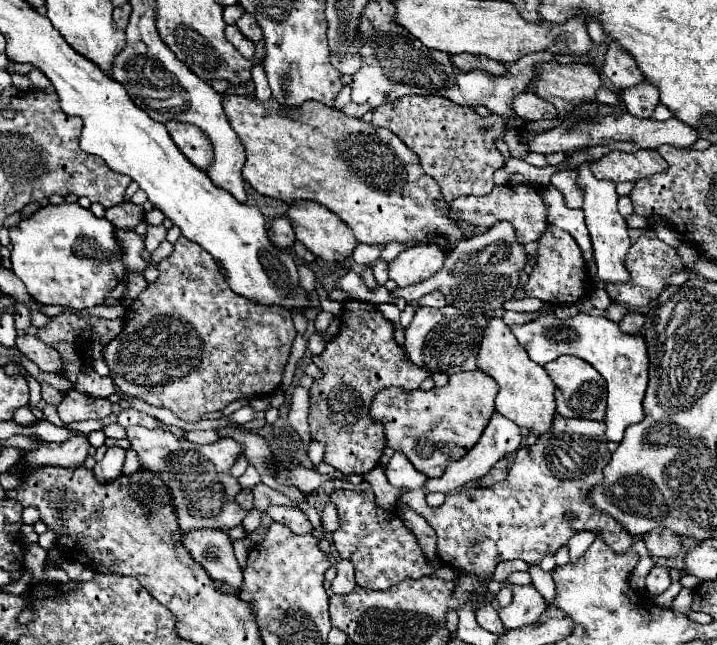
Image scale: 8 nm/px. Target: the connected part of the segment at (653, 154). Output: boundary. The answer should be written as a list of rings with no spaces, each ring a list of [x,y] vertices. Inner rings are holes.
[[[641,149],[637,153],[611,151],[603,155],[599,161],[589,163],[589,167],[597,179],[609,179],[613,183],[619,183],[619,181],[637,181],[653,173],[661,173],[667,169],[667,163],[657,151]]]

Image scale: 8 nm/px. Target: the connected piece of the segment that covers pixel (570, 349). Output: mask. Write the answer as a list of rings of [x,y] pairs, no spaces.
[[[541,313],[537,319],[527,321],[523,325],[509,327],[517,341],[525,347],[529,357],[545,365],[547,361],[557,359],[559,355],[575,355],[589,361],[607,381],[607,411],[605,411],[605,439],[619,443],[623,439],[623,431],[643,421],[643,397],[647,389],[647,351],[645,339],[641,335],[627,335],[619,329],[617,323],[607,317],[591,317],[585,313],[577,313],[569,319],[559,319],[555,313]]]

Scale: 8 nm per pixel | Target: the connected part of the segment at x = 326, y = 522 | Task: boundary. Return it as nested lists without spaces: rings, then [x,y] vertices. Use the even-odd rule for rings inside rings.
[[[329,501],[323,509],[323,517],[321,517],[321,523],[323,523],[323,529],[333,533],[337,527],[339,527],[339,521],[337,521],[337,507],[333,501]]]

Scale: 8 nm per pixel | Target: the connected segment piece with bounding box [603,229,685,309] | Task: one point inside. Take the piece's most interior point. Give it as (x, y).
(651, 262)

